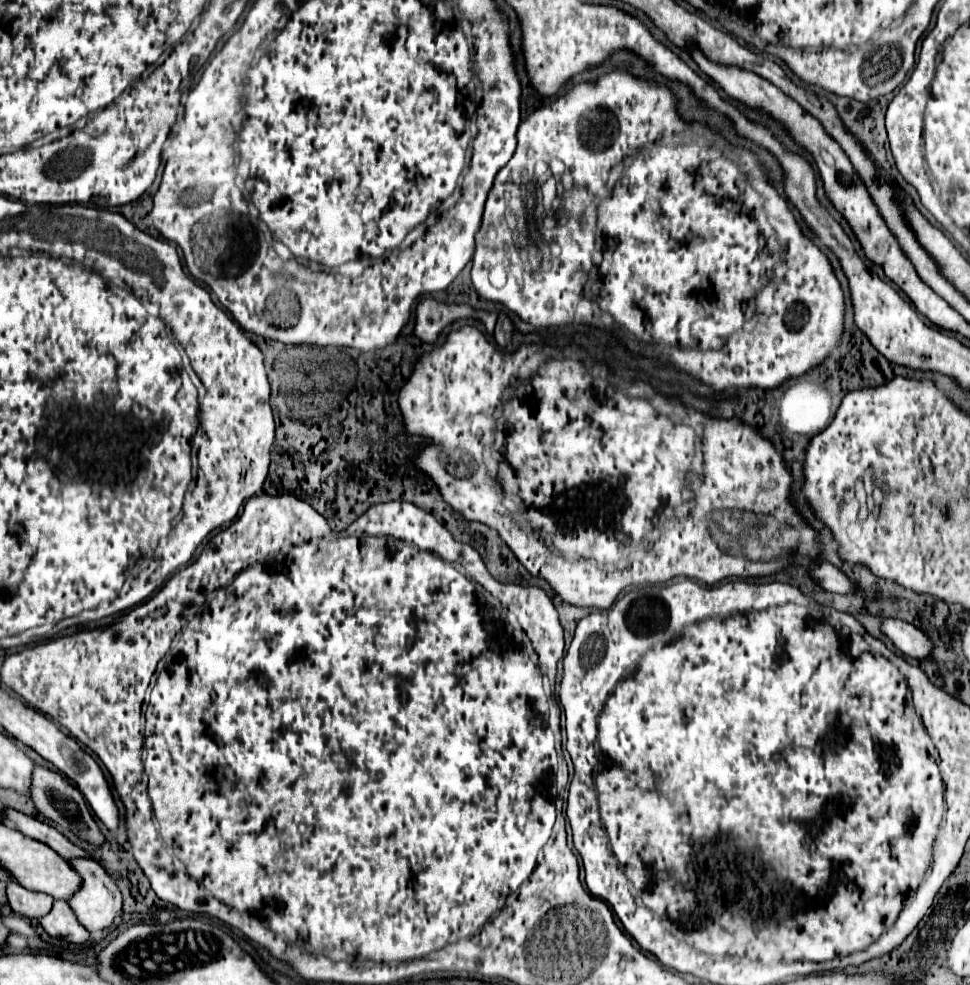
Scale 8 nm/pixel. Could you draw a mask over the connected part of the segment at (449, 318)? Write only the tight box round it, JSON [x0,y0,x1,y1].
[414,298,496,342]

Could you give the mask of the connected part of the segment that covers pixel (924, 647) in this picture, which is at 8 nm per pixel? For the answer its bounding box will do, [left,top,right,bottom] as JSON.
[882,618,934,660]

